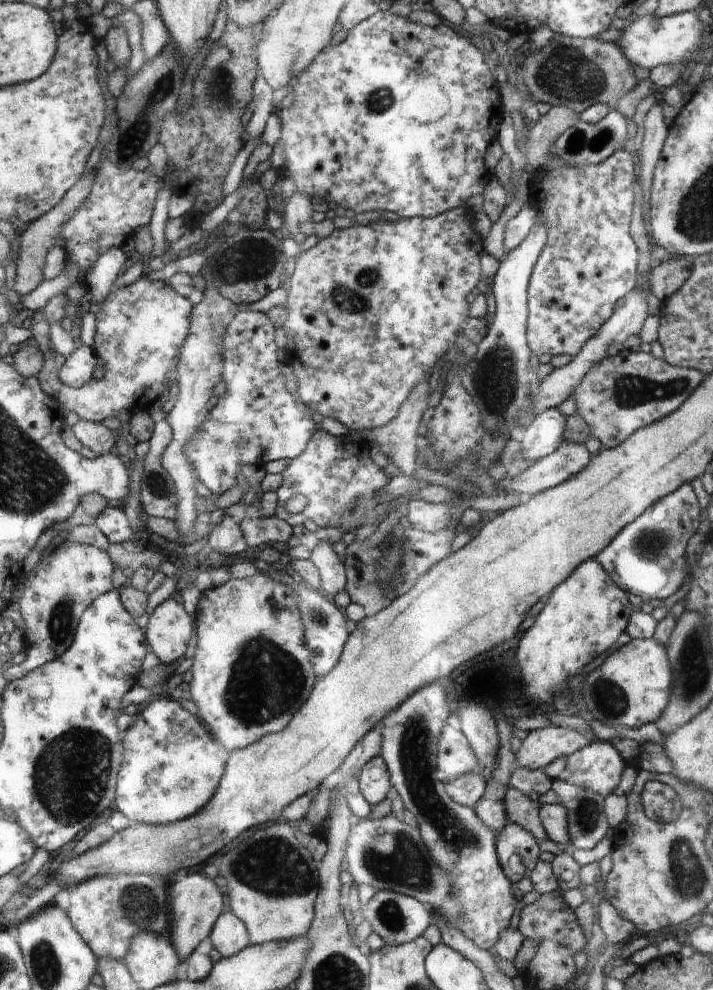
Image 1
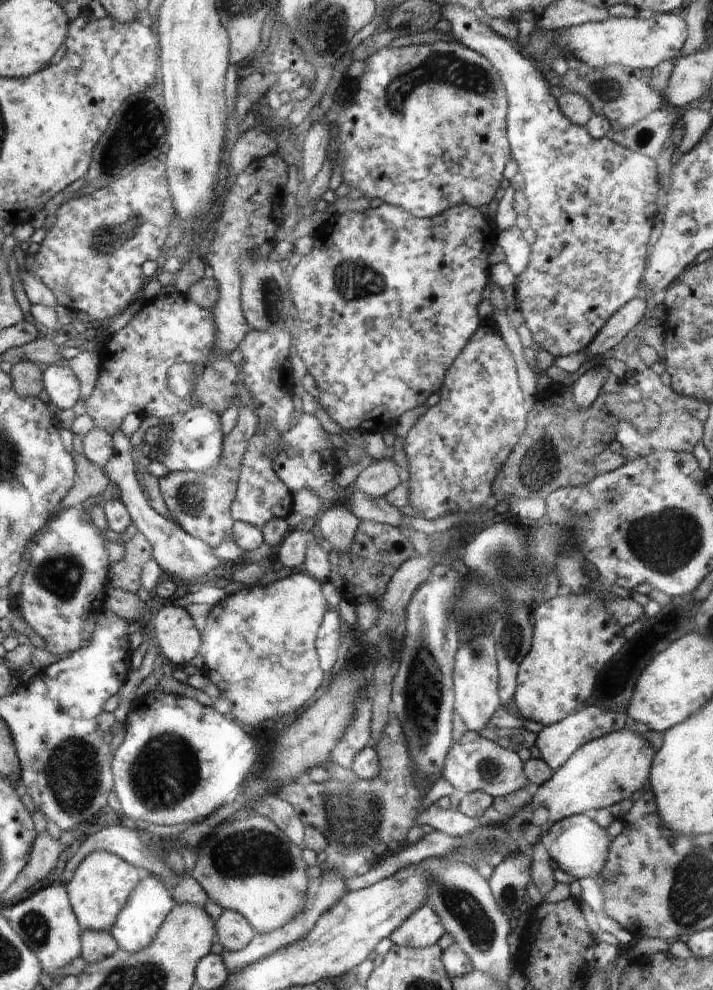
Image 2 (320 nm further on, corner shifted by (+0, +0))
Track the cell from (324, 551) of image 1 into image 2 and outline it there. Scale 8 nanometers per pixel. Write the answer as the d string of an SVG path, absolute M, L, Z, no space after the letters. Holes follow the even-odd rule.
M344 501L324 507L312 524L320 540L327 540L338 552L346 552L354 544L361 522Z

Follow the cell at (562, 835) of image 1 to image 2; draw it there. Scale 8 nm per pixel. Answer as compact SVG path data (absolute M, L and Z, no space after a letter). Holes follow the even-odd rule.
M585 814L571 815L562 818L562 821L554 822L548 830L548 834L541 839L541 844L548 850L552 860L558 863L559 869L576 879L596 879L604 872L608 863L611 838L607 830L598 826Z

